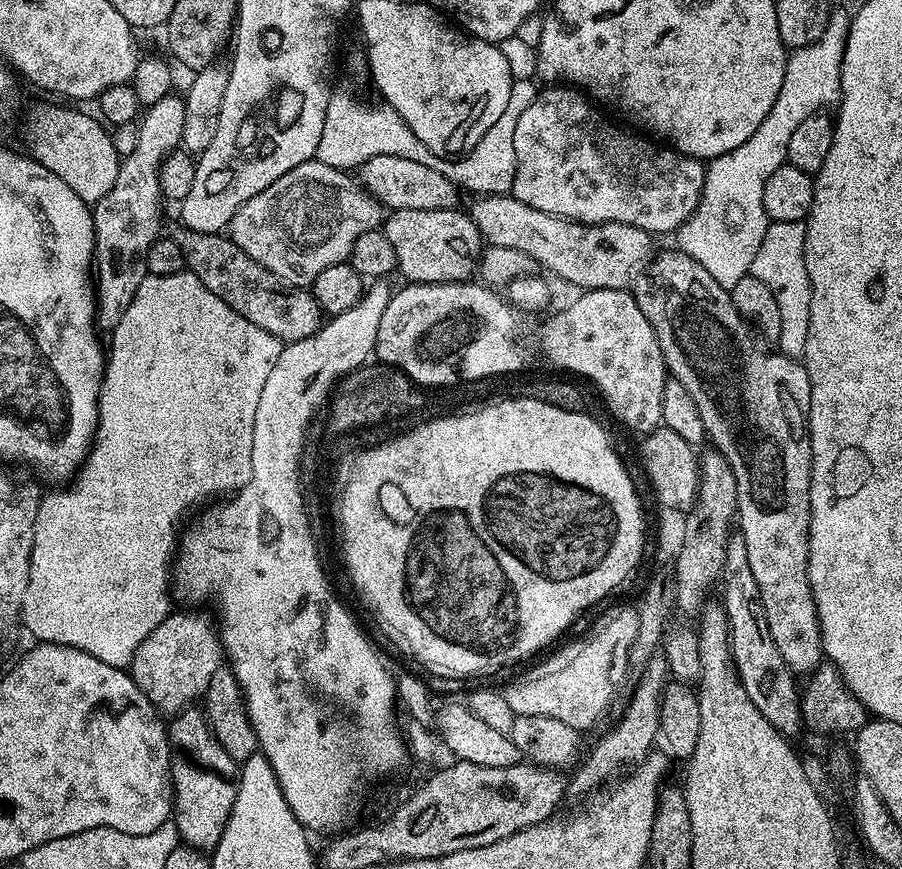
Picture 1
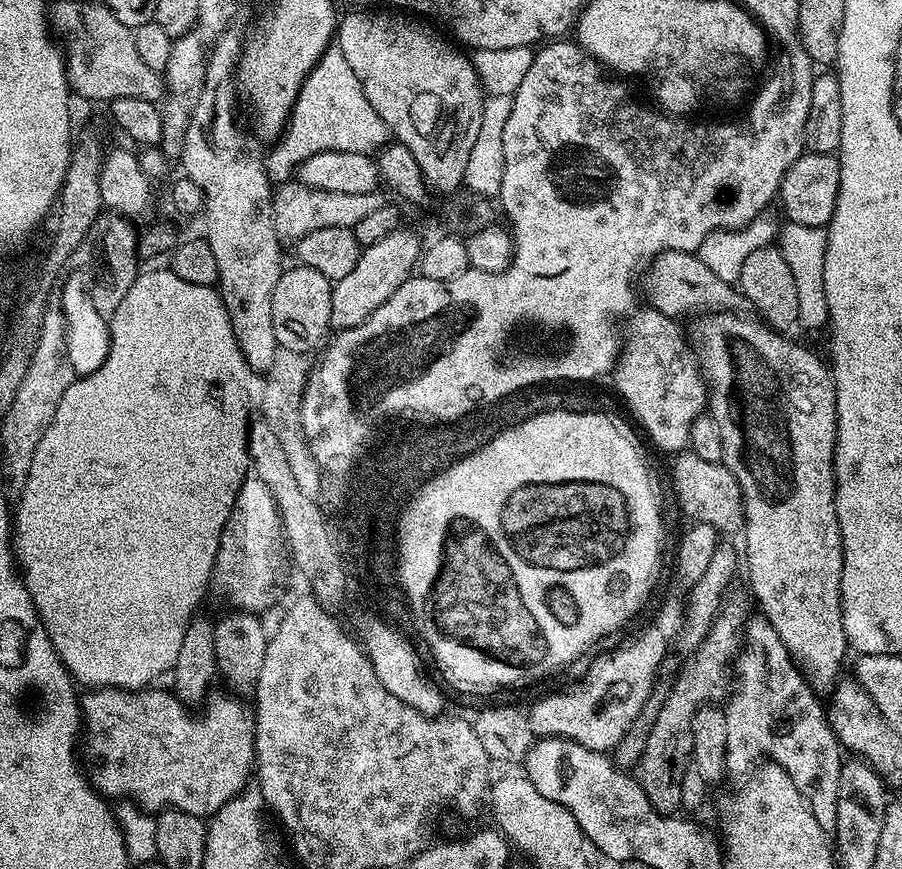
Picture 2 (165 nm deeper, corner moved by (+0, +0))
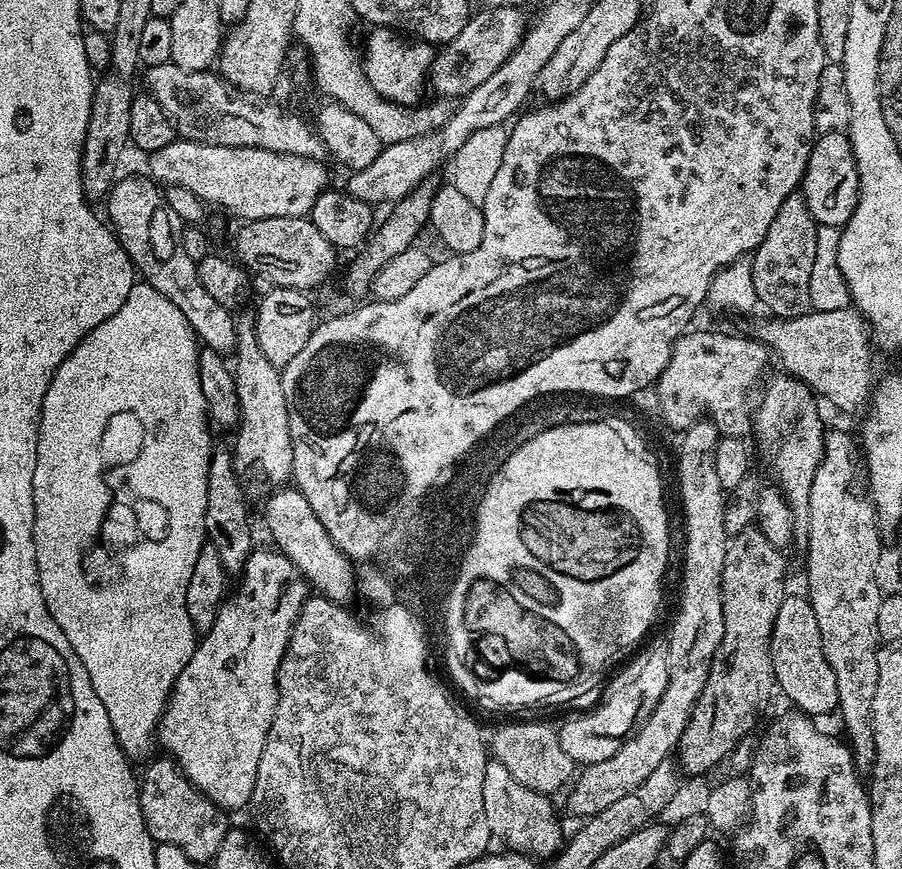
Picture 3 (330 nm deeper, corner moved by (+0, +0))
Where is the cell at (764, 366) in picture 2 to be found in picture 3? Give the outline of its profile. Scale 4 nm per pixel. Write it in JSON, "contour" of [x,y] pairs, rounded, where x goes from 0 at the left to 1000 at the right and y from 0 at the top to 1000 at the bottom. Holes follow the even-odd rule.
{"contour":[[[864,430],[851,443],[846,443],[847,452],[843,461],[837,461],[834,474],[834,497],[838,502],[836,520],[843,524],[849,542],[856,547],[855,556],[869,568],[869,575],[878,587],[879,595],[896,593],[896,574],[902,548],[914,521],[916,491],[909,484],[905,471],[906,457],[896,443],[881,433]]]}

